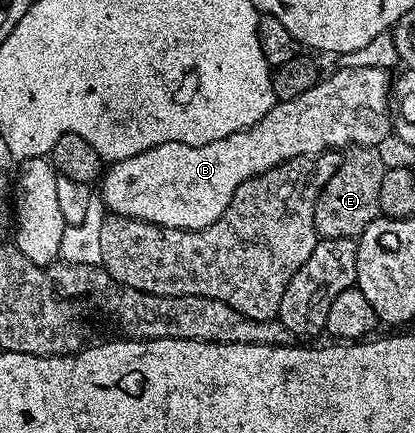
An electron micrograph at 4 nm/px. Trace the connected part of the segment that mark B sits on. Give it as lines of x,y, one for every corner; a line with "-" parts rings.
357,66
351,68
335,68
333,74
326,81
310,84
307,91
303,91
303,95
295,95
295,99
287,99
286,101
278,101
271,107
271,111
267,111
267,115
263,115
263,119
259,119
259,123
255,123
249,129
239,131
235,135
227,135
227,139
215,139
215,143
203,143
202,145
188,145
187,143
159,143
159,147
151,147
147,151
143,151
134,157
128,157
122,161
114,161
104,170
103,176
100,178
101,197
105,200
104,208
110,214
119,217
131,217
135,221
146,221
152,225
162,225
168,229
202,229
211,223
215,223
219,219
219,215
223,215
223,211
227,211
229,200
233,197
234,191
244,183
247,179
258,177
261,173
266,173
268,169
274,169
277,165
282,165
284,161
290,161
296,157
316,157
317,154
326,151
344,151
354,145
372,145
380,146
381,140
385,136
390,136
391,130
394,128
395,121
391,116
391,77
390,74
378,66

